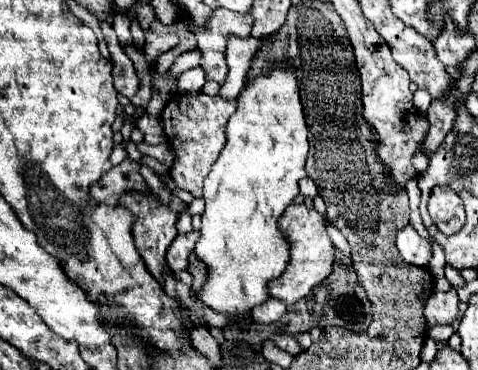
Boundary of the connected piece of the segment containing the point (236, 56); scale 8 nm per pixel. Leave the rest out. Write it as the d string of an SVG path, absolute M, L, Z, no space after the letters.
M230 36L226 46L226 62L228 62L228 78L220 90L224 98L236 98L238 92L244 88L244 76L250 70L250 60L260 48L260 38L236 38Z

